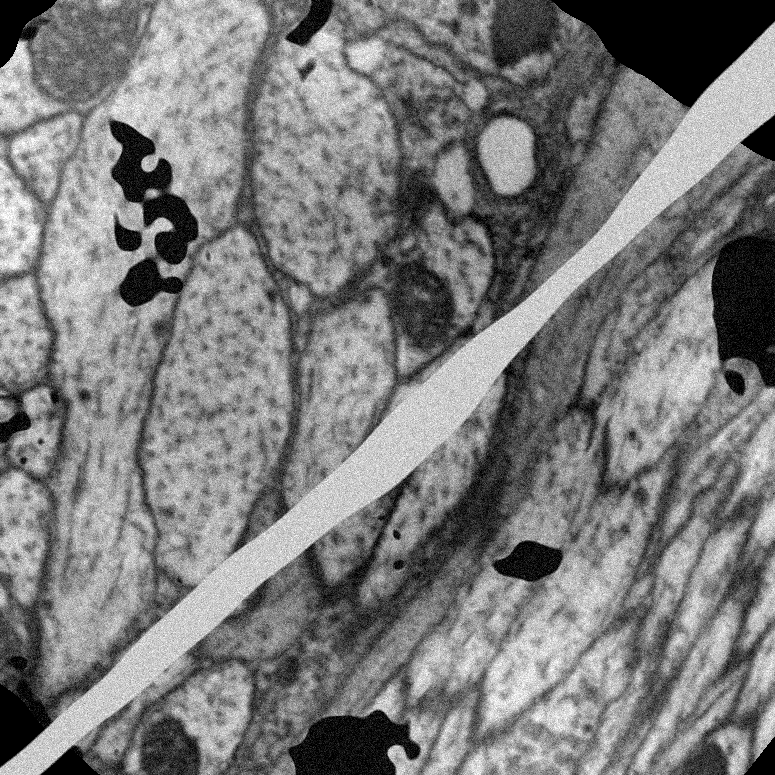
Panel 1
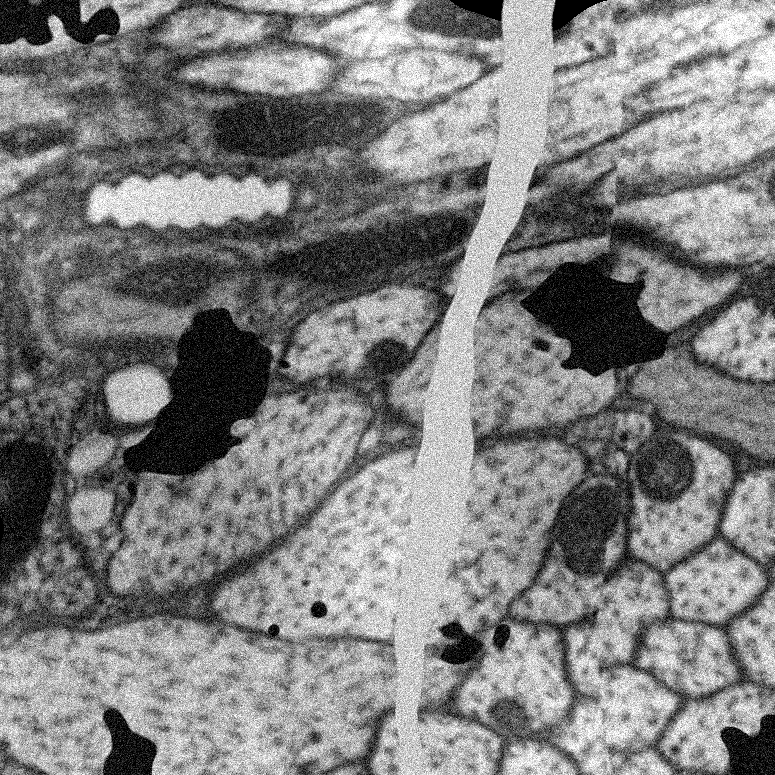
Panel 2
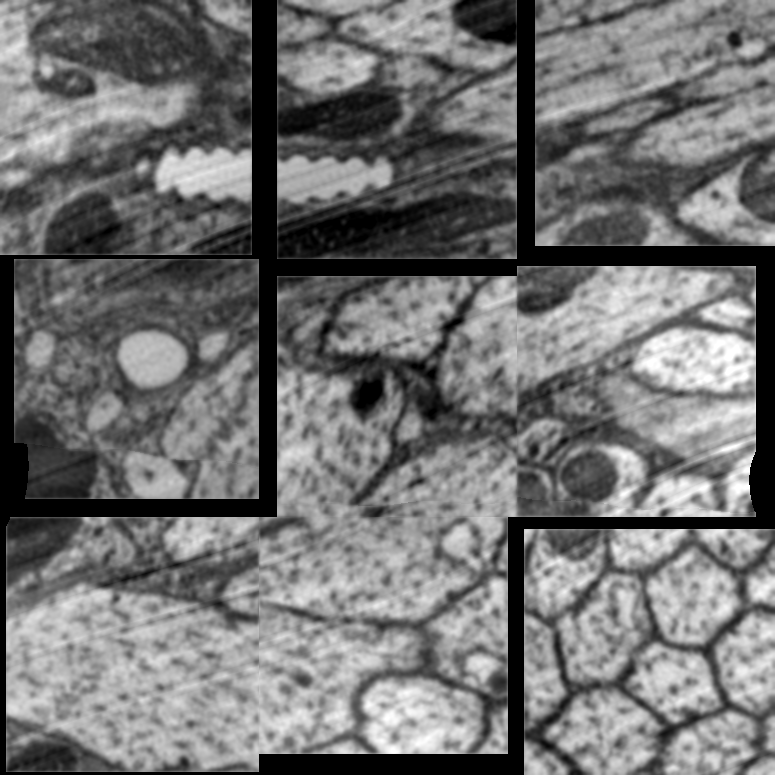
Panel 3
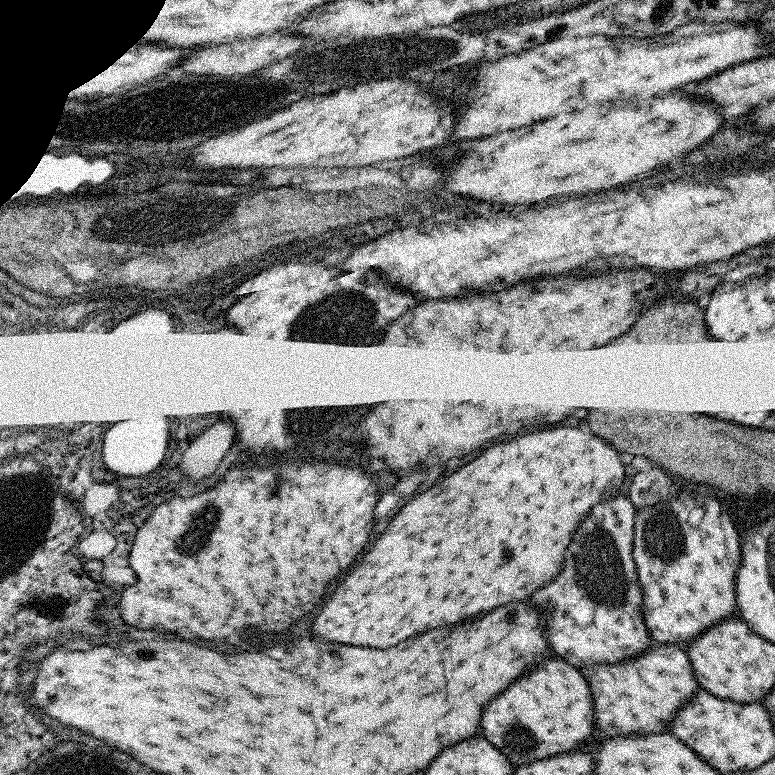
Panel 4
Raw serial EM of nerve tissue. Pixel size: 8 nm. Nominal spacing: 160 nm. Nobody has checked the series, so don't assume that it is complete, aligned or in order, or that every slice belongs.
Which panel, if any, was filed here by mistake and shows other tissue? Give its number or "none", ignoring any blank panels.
none

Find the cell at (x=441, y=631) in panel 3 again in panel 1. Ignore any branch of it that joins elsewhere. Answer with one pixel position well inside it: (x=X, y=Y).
(x=16, y=341)

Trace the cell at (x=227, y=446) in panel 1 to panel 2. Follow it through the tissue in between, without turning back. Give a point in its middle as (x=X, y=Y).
(x=336, y=577)

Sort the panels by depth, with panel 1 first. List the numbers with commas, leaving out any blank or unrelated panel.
1, 4, 2, 3

